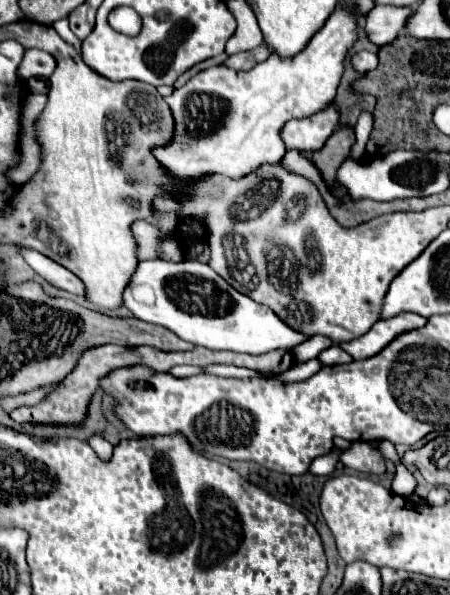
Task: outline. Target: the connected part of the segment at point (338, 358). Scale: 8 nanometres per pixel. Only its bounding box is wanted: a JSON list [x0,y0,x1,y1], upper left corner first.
[319,344,353,366]

